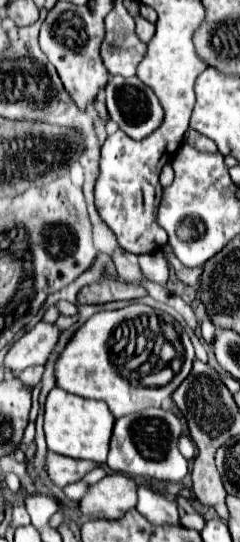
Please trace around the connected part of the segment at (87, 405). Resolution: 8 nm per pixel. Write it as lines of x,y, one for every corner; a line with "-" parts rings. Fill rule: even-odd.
52,388
44,406
44,432
46,432
48,450
62,456
82,458
82,460
92,460
96,464
102,464
106,462
114,420
116,418
112,416
112,412
100,400
82,398
82,396
68,394
60,388

